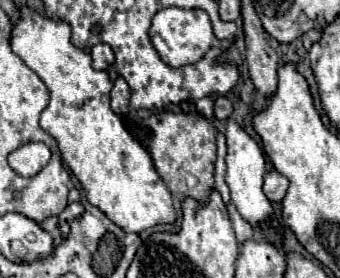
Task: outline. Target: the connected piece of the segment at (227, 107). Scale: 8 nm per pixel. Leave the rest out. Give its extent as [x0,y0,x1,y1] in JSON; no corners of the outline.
[214,96,232,120]

